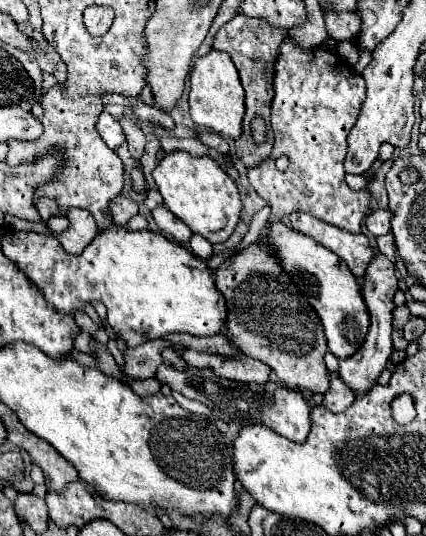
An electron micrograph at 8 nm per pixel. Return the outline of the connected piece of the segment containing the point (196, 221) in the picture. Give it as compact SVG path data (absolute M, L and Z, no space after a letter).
M171 152L153 170L153 180L157 190L165 198L165 206L195 234L201 234L211 244L225 242L233 234L241 214L239 192L235 182L213 158L195 158L187 152Z

